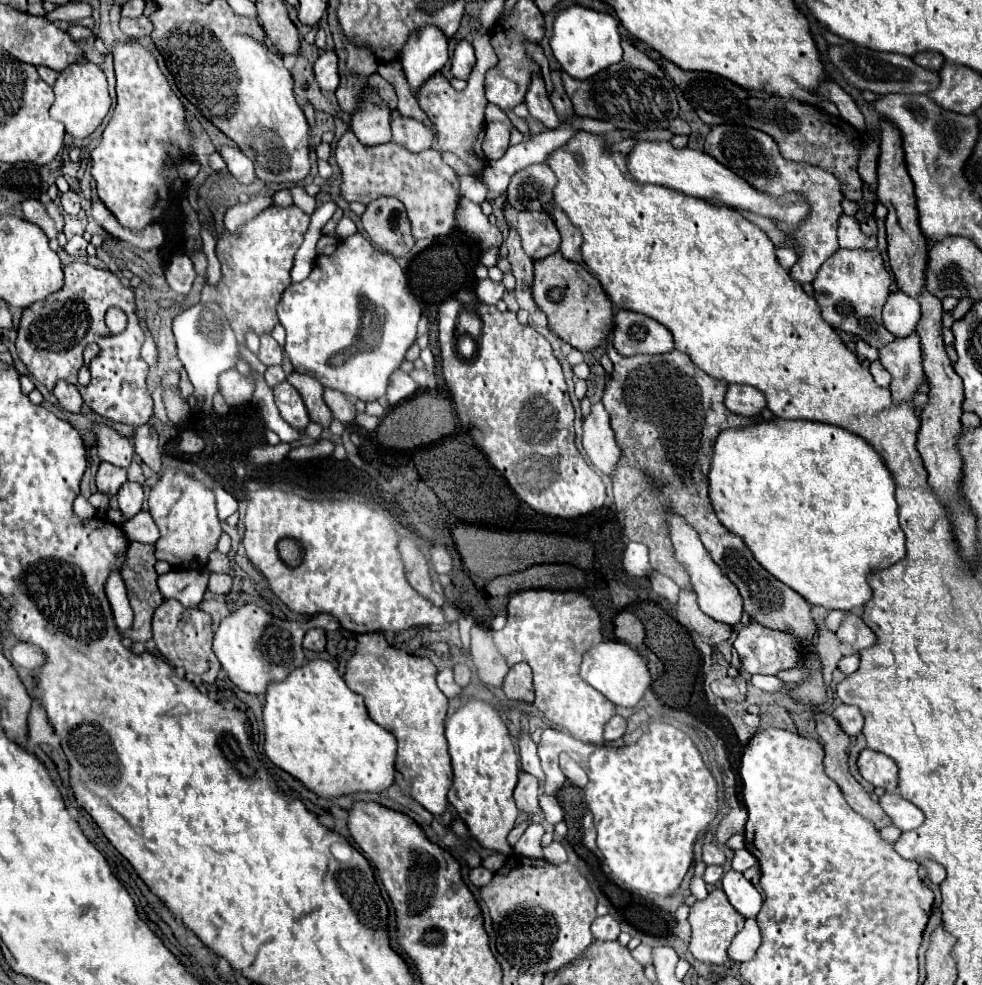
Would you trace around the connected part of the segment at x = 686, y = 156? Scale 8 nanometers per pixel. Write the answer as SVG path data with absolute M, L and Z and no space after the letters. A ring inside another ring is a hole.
M640 140L628 152L626 162L628 162L628 172L642 184L660 184L660 186L678 190L678 192L694 196L694 198L716 198L728 206L752 210L766 218L776 218L776 220L782 220L792 226L800 224L810 210L806 200L800 196L772 198L762 192L756 192L750 184L746 184L746 180L736 176L732 170L724 168L720 162L716 162L706 152L692 150L692 148L674 148L670 142Z

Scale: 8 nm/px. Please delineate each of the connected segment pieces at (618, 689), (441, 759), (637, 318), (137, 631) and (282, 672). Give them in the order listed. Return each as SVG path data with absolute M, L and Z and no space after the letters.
M602 642L584 654L580 676L616 706L636 706L651 685L646 662L624 642Z
M382 632L356 636L356 650L346 662L344 682L364 696L370 718L390 730L398 740L398 772L410 782L412 796L432 814L446 812L446 792L452 786L452 764L444 738L448 698L436 688L436 666L430 658L412 656L392 648Z
M618 310L614 320L612 342L622 356L664 354L674 350L672 334L660 322L630 310Z
M130 542L128 556L126 556L126 562L122 564L124 568L120 572L122 572L122 580L126 584L126 590L128 590L130 606L134 610L134 624L132 624L132 632L130 632L130 640L132 642L148 642L152 638L152 628L150 628L152 612L162 602L162 594L160 594L160 590L156 586L158 574L154 570L154 564L156 564L156 558L154 558L154 546L152 544Z
M256 604L240 606L216 628L214 652L228 678L246 694L264 696L270 682L284 680L290 672L306 664L302 638L310 628L340 628L338 620L330 614L316 614L304 622L280 620Z

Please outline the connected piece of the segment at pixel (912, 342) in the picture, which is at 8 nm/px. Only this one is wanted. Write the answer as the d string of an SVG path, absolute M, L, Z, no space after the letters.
M916 334L908 338L896 338L894 342L880 348L880 362L892 374L892 400L912 400L918 384L924 380L920 364L920 338Z

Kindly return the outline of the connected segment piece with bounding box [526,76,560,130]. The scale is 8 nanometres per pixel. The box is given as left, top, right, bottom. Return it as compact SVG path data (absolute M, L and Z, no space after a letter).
M538 76L532 78L532 84L530 84L528 94L526 94L526 104L528 104L530 114L536 120L540 120L548 130L556 130L560 126L560 118L556 116L554 106L548 100L548 94L546 94L542 78L538 78Z

